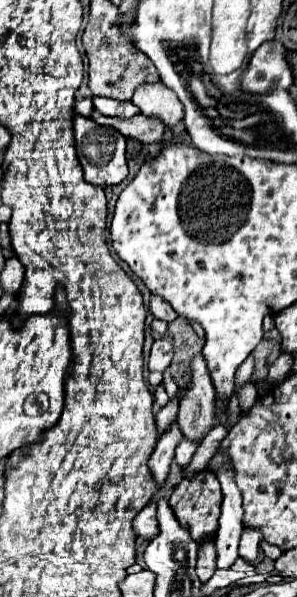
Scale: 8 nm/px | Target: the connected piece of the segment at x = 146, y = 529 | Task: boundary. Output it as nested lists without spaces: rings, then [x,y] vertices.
[[[150,501],[136,517],[134,517],[134,531],[140,539],[154,539],[158,535],[158,519],[156,519],[156,501]]]

